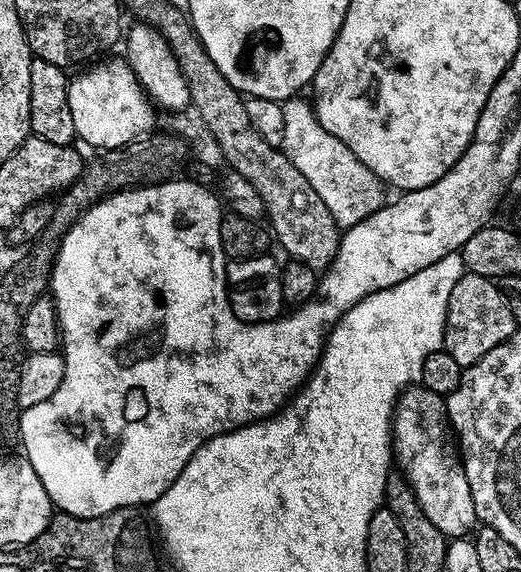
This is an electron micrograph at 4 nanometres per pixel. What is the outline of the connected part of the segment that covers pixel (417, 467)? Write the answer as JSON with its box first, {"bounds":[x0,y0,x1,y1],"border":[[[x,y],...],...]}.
{"bounds":[391,385,478,540],"border":[[[420,385],[406,387],[397,396],[391,420],[391,455],[395,463],[397,458],[400,474],[411,485],[423,513],[427,513],[427,521],[442,531],[446,540],[464,539],[478,526],[471,485],[467,485],[465,465],[451,434],[442,396]]]}

